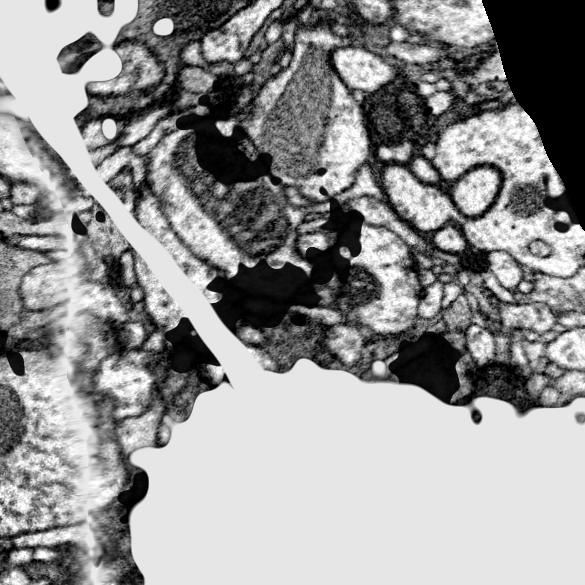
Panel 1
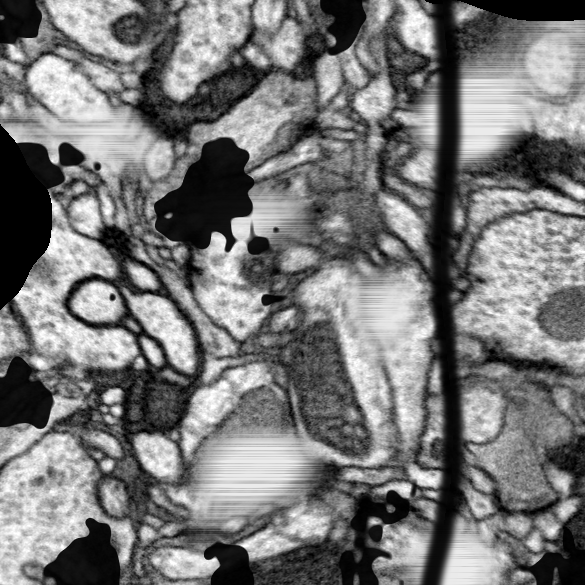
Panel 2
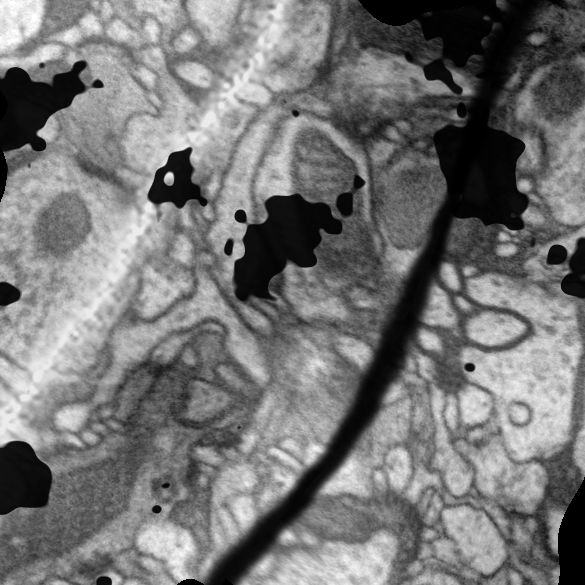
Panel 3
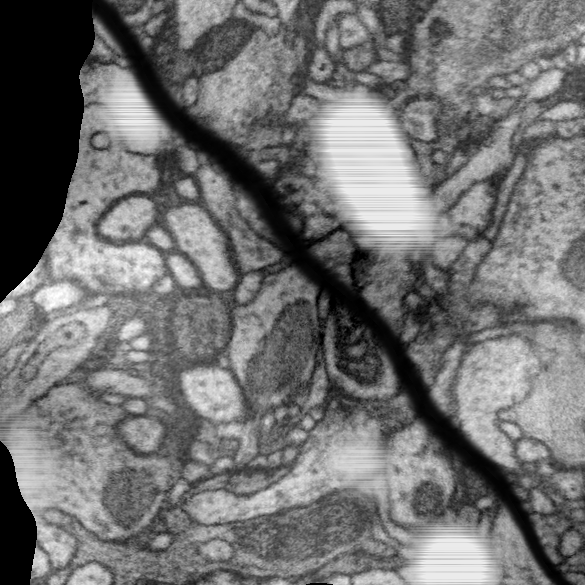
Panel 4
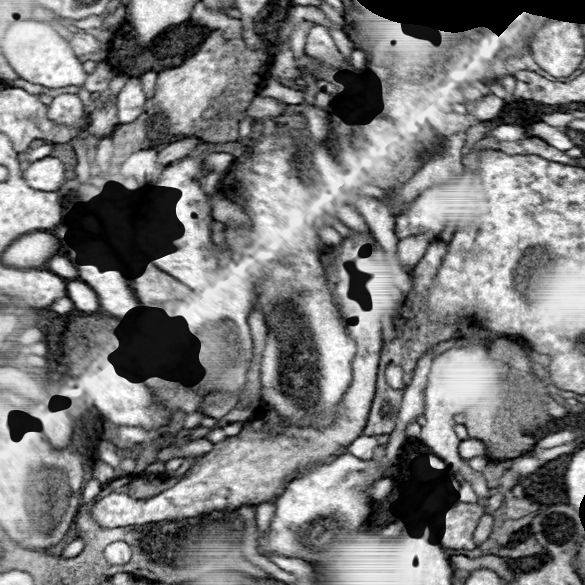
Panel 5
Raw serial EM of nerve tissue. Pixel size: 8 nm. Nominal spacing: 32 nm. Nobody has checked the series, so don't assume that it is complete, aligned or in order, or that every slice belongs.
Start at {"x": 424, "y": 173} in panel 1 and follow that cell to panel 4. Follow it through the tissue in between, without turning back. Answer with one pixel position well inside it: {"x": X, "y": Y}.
{"x": 180, "y": 268}

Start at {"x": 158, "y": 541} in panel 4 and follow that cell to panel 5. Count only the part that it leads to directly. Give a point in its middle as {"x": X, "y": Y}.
{"x": 74, "y": 549}

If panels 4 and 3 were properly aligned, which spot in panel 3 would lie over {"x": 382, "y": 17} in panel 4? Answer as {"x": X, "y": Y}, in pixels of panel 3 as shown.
{"x": 208, "y": 510}

